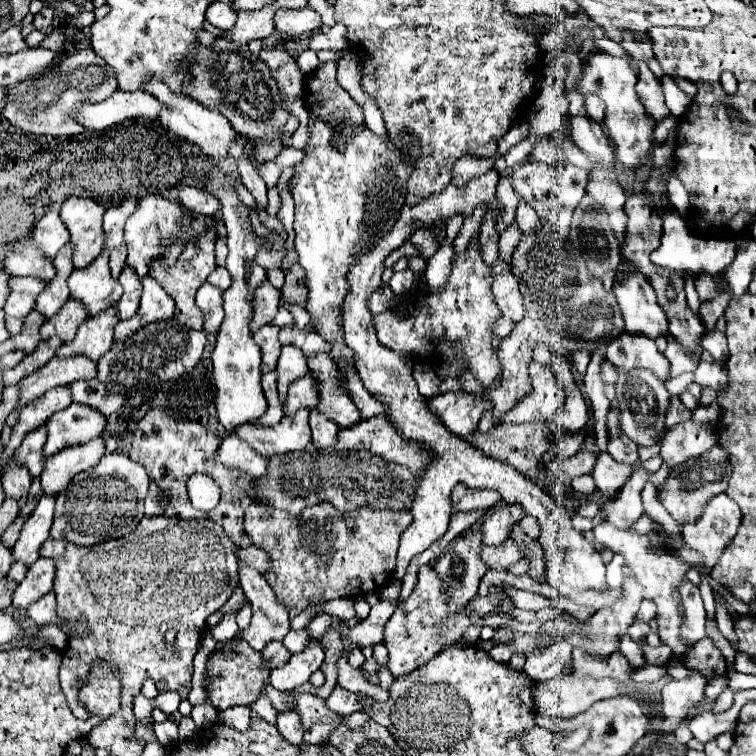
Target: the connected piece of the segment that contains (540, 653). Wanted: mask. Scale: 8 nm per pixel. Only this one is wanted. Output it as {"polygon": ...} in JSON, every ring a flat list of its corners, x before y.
{"polygon":[[558,642,554,646,528,652,524,672,536,682,544,682,556,676,564,674,568,676,572,672,570,666,572,666,572,648,566,642]]}

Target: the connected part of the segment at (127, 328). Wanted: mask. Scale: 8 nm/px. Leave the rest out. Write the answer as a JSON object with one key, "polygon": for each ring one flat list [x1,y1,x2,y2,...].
{"polygon":[[150,276,142,278,142,286,144,286,144,296,140,300,140,308,130,320,120,320,116,324,114,342,126,340,130,334,134,334,136,330,144,328,150,322,168,320,172,316,174,300,168,298,166,290,156,280,152,280]]}

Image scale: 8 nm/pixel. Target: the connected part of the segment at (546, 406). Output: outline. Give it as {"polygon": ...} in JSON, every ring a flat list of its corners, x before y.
{"polygon":[[532,362,530,364,532,390,514,408,504,412,502,424,524,424,536,420,550,420,564,402,564,390,558,384,550,368]]}

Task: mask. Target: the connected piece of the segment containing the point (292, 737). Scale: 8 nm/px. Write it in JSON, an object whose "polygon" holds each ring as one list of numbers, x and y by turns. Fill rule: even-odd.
{"polygon":[[294,710,282,712,276,718,276,728,280,730,280,734,294,746,302,744,302,724,300,724,300,716]]}

